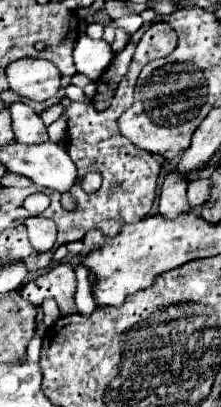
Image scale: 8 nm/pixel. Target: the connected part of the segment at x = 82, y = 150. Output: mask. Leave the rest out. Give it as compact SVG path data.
M154 24L150 30L146 30L140 44L136 46L130 70L122 78L110 108L99 112L90 100L72 102L66 108L66 112L64 112L66 124L68 124L68 128L66 128L66 132L68 132L66 150L78 168L78 182L84 178L84 174L88 170L92 170L92 168L102 170L104 168L102 170L104 184L98 190L98 196L80 192L80 188L78 188L80 184L76 184L74 190L70 190L74 196L78 196L78 210L74 210L74 212L68 212L60 206L60 194L58 192L54 192L54 190L43 191L52 198L52 204L50 204L50 208L46 208L42 212L42 216L52 218L56 222L62 244L72 242L72 240L82 240L84 234L92 228L98 228L108 238L112 238L120 232L120 228L124 224L134 224L134 222L138 222L150 214L152 202L156 198L158 176L160 176L160 170L164 166L164 160L156 158L154 154L150 154L146 150L134 148L134 144L130 144L130 140L126 140L126 136L122 136L118 132L118 116L122 116L122 112L126 112L126 108L130 108L130 104L134 102L134 86L136 86L136 78L138 78L140 70L148 62L168 56L176 48L176 44L178 44L178 36L170 28L170 24Z

